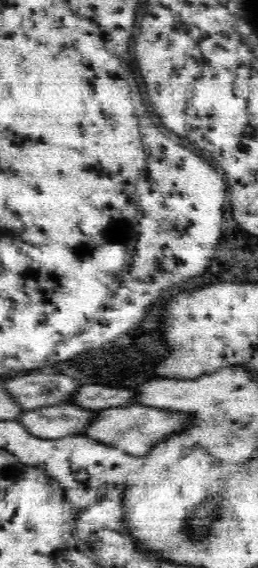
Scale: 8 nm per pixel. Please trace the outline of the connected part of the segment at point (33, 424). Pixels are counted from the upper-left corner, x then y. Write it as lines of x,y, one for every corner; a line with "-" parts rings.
77,405
41,407
35,411
25,411
19,422
31,435
41,439
59,439
82,435
98,412

